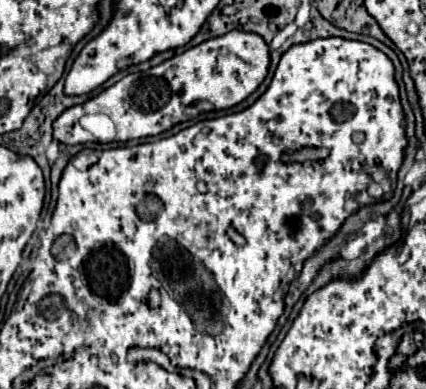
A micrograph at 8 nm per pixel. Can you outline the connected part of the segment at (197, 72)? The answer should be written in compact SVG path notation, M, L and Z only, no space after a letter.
M232 30L224 36L218 36L218 38L210 38L146 72L138 72L138 74L128 74L124 76L122 80L118 80L116 84L112 84L110 88L106 88L104 92L100 92L98 96L90 98L88 102L84 104L78 104L78 106L72 106L68 108L64 114L60 114L54 122L54 138L62 144L86 144L86 142L94 142L94 136L84 130L80 126L80 118L84 114L96 114L96 112L102 112L106 116L112 118L116 130L118 130L118 136L116 140L118 142L128 142L128 140L138 140L138 138L146 138L146 136L156 136L156 134L162 134L166 130L170 130L172 126L180 124L180 122L186 122L186 114L184 114L184 108L186 106L192 106L192 104L198 104L198 102L210 102L216 110L226 110L226 108L232 108L236 104L240 104L248 94L252 94L266 78L268 74L268 66L270 66L270 48L268 44L264 42L264 38L260 38L258 34L252 34L252 32L244 32L244 30Z

